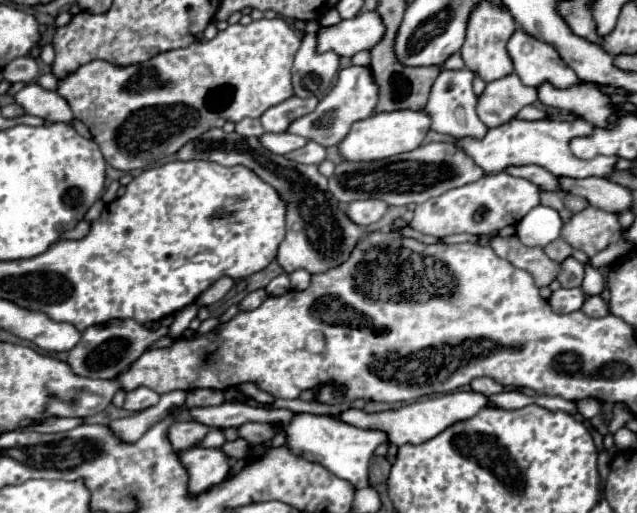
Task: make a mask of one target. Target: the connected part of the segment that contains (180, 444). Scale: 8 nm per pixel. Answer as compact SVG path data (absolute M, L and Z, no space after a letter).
M173 422L169 428L169 442L173 446L173 450L187 450L191 446L195 446L195 442L199 442L205 434L209 432L207 426L197 424L197 422Z

